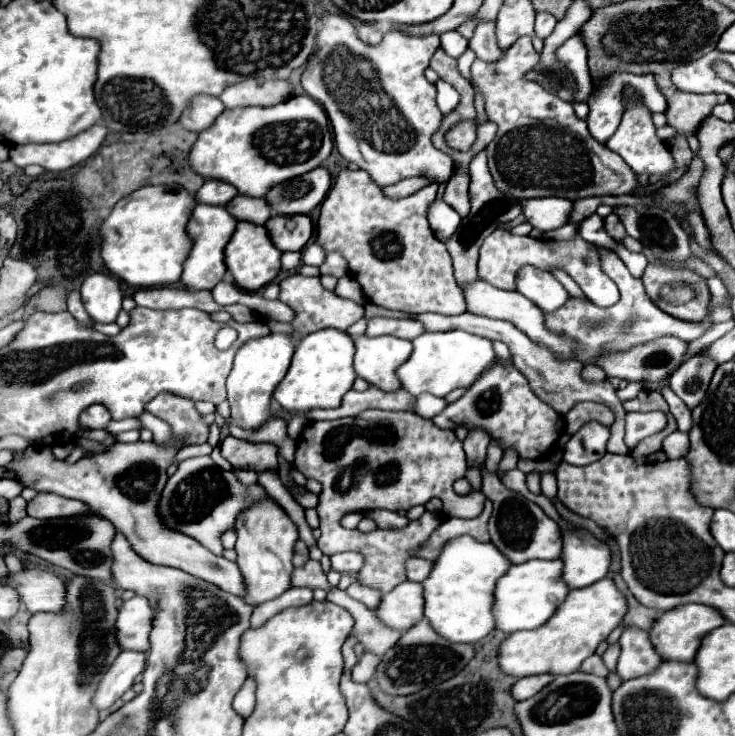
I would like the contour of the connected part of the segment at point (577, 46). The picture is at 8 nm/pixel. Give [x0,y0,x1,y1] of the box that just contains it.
[556,32,592,102]

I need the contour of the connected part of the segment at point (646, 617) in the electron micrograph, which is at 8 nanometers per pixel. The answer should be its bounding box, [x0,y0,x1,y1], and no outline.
[614,574,662,630]

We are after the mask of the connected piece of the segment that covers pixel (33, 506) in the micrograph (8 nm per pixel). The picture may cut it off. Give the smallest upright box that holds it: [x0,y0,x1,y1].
[28,494,88,518]

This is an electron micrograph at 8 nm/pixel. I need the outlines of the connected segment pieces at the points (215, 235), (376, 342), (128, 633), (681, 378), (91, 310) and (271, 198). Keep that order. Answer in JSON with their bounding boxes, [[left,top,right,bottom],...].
[[182,202,238,290],[354,336,412,392],[116,596,154,652],[670,352,718,408],[82,272,122,322],[268,166,332,214]]

